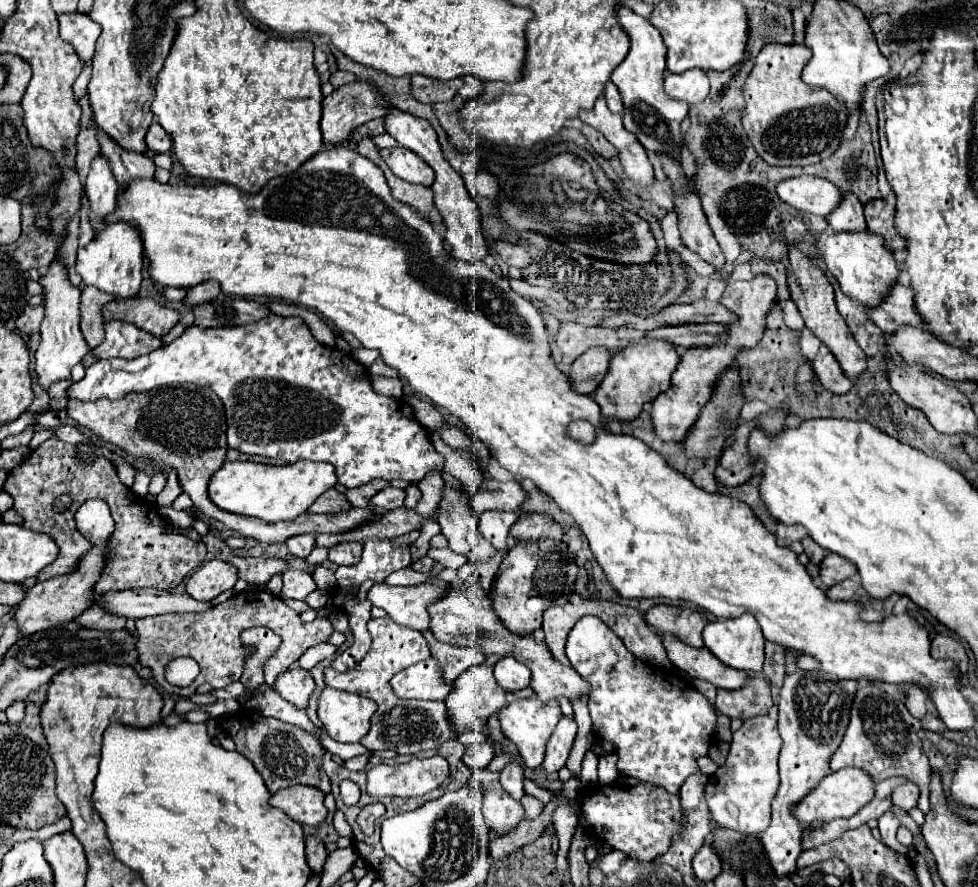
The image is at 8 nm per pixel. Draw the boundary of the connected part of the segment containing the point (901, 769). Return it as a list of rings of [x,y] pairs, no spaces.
[[[861,687],[853,701],[851,721],[845,731],[845,737],[839,749],[831,757],[831,771],[839,771],[845,767],[859,767],[869,771],[875,781],[883,781],[893,775],[909,777],[909,781],[913,781],[921,791],[919,809],[927,813],[931,767],[921,747],[919,729],[921,721],[915,719],[901,701],[895,701],[893,695],[883,693],[879,687]]]

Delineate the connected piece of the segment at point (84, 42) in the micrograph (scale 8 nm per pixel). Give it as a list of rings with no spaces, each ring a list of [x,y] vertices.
[[[65,13],[65,17],[59,17],[59,33],[67,43],[75,47],[81,61],[93,59],[95,41],[101,33],[101,27],[89,15]]]

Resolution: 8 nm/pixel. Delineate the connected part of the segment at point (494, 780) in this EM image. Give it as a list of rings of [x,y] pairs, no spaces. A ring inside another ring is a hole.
[[[489,769],[477,771],[475,779],[483,785],[483,817],[487,827],[495,837],[507,835],[513,827],[519,825],[523,819],[523,807],[519,801],[513,801],[509,793],[499,783],[499,775],[491,773]]]

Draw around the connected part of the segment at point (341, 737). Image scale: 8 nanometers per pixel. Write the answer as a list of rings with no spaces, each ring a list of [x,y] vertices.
[[[323,687],[319,695],[317,715],[329,737],[341,743],[359,741],[369,731],[369,719],[377,705],[361,695]]]

